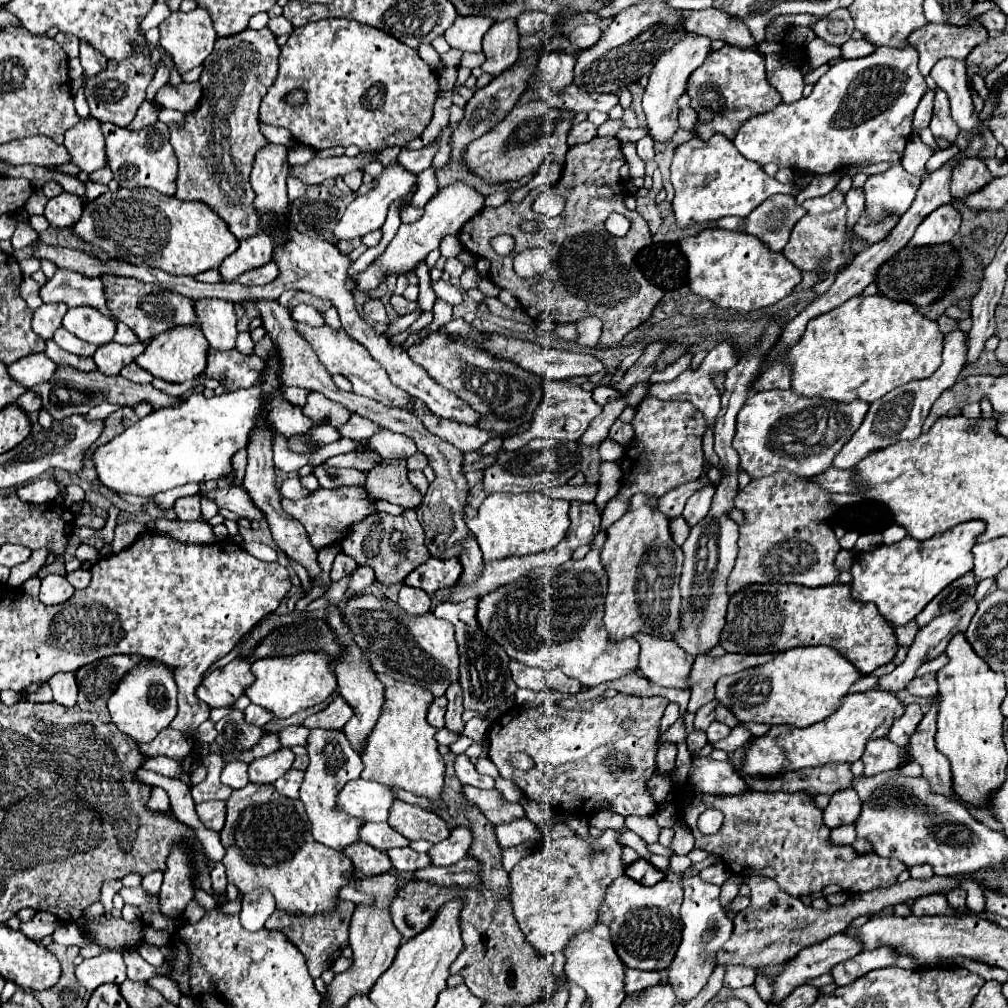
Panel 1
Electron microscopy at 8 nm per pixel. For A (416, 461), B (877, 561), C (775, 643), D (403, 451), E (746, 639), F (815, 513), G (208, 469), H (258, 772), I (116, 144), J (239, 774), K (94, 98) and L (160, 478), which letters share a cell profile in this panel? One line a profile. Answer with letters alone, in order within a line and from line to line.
A
B
C E
D
F
G L
H
I
J
K

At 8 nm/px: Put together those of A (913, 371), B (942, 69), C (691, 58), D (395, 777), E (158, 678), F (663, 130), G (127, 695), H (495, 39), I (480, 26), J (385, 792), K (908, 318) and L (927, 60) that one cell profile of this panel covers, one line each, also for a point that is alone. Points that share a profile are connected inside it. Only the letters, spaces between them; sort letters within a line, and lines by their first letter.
A K
B
C F
D
E G
H
I
J
L

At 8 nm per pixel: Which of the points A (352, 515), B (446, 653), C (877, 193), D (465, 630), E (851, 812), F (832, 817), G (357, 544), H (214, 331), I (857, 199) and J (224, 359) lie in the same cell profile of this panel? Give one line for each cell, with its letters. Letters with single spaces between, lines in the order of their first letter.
A
B
C
D
E F
G
H
I
J

